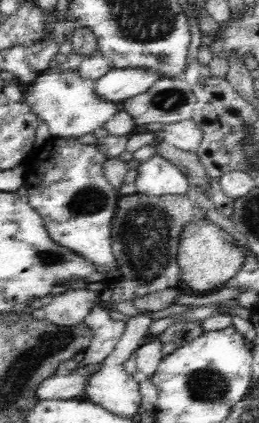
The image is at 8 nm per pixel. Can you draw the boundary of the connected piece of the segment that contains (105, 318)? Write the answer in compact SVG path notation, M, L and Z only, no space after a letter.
M101 301L92 307L91 313L83 320L84 325L90 325L93 337L90 345L85 349L85 357L78 363L83 365L102 362L117 346L118 340L123 336L126 323L110 318L109 311Z

